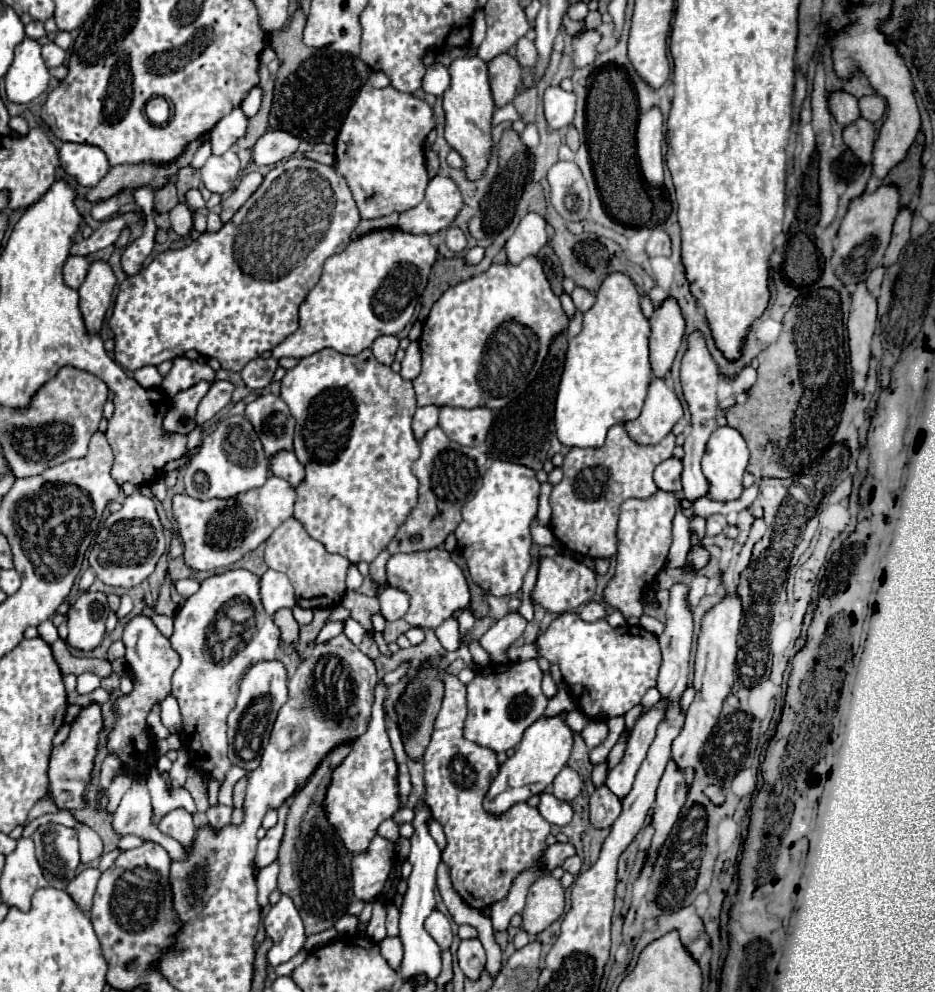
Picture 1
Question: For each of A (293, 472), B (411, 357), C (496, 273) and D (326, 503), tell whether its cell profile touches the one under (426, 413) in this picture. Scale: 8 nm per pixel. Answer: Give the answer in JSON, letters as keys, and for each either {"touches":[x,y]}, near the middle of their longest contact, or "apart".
{"A":"apart","B":"apart","C":{"touches":[429,405]},"D":{"touches":[411,426]}}

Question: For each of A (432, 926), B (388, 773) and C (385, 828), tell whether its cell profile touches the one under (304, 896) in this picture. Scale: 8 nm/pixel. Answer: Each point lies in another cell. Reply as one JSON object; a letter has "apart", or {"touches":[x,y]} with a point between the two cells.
{"A":"apart","B":{"touches":[325,808]},"C":"apart"}

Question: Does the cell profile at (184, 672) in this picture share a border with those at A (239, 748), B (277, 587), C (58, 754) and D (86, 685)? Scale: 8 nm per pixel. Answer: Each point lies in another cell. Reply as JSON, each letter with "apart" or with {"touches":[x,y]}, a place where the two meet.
{"A":{"touches":[234,706]},"B":{"touches":[261,600]},"C":"apart","D":"apart"}

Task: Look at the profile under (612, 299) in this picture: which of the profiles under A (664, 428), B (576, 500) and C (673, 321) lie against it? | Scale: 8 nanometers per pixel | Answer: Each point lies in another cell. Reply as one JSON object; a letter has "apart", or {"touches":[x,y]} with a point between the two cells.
{"A":{"touches":[642,405]},"B":{"touches":[604,441]},"C":{"touches":[649,350]}}

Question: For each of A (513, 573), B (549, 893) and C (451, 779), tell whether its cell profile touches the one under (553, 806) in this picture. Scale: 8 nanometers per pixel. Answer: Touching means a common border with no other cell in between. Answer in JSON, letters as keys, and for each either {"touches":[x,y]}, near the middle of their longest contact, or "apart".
{"A":"apart","B":"apart","C":{"touches":[543,816]}}

